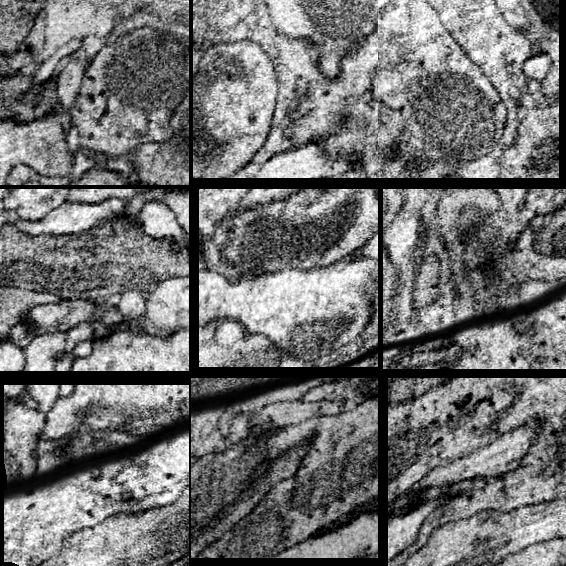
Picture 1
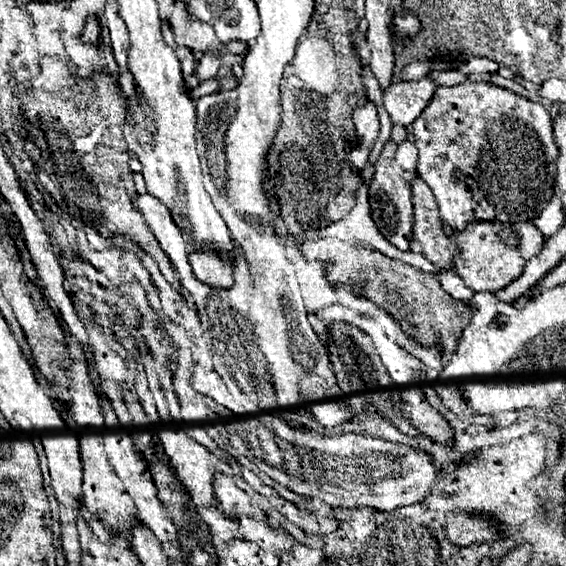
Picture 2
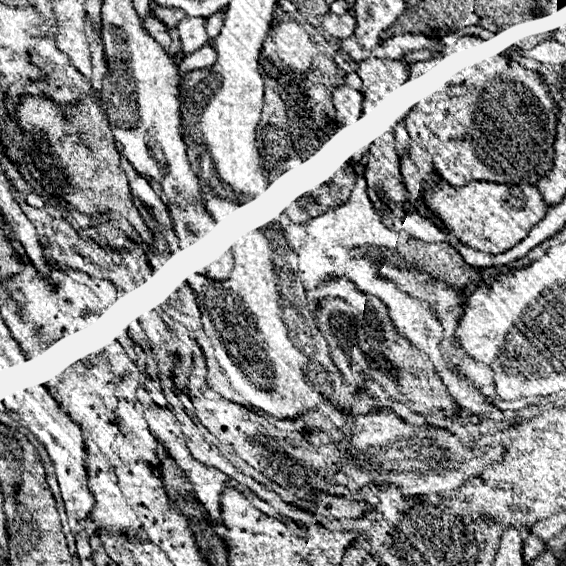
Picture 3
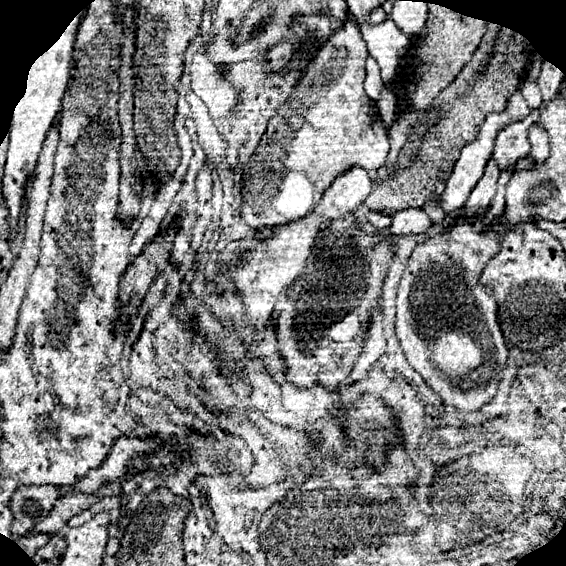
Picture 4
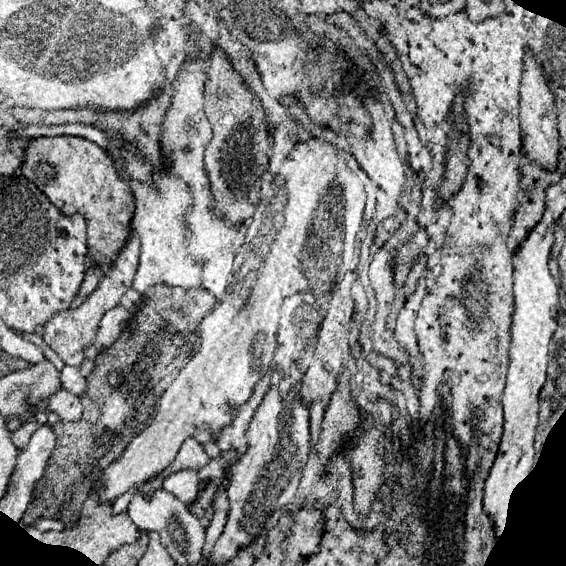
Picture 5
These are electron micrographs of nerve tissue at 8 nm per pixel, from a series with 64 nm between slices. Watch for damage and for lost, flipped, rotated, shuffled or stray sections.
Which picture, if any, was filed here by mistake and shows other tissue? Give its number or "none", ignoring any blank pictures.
none

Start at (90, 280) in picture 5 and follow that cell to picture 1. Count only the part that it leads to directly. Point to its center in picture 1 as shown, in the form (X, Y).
(120, 165)

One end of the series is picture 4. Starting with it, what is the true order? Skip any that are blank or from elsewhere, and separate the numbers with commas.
4, 1, 5, 3, 2

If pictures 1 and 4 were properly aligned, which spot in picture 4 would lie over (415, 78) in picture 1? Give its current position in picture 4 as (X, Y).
(350, 518)

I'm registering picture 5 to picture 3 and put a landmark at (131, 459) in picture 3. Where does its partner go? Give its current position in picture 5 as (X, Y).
(488, 198)

